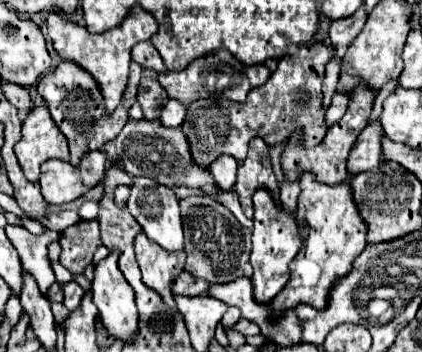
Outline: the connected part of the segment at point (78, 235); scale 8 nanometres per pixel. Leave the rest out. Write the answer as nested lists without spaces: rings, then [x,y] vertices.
[[[80,221],[60,233],[60,263],[70,273],[82,273],[92,263],[94,251],[102,245],[96,221]]]

